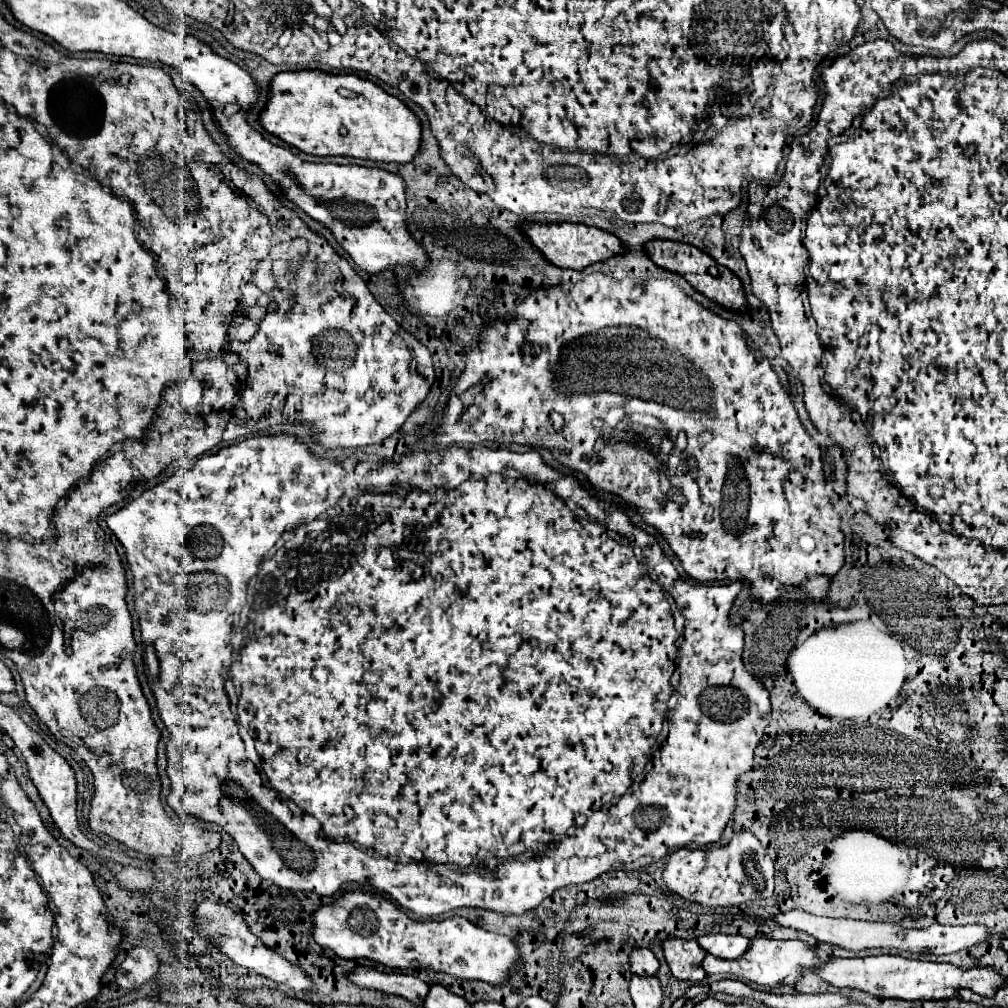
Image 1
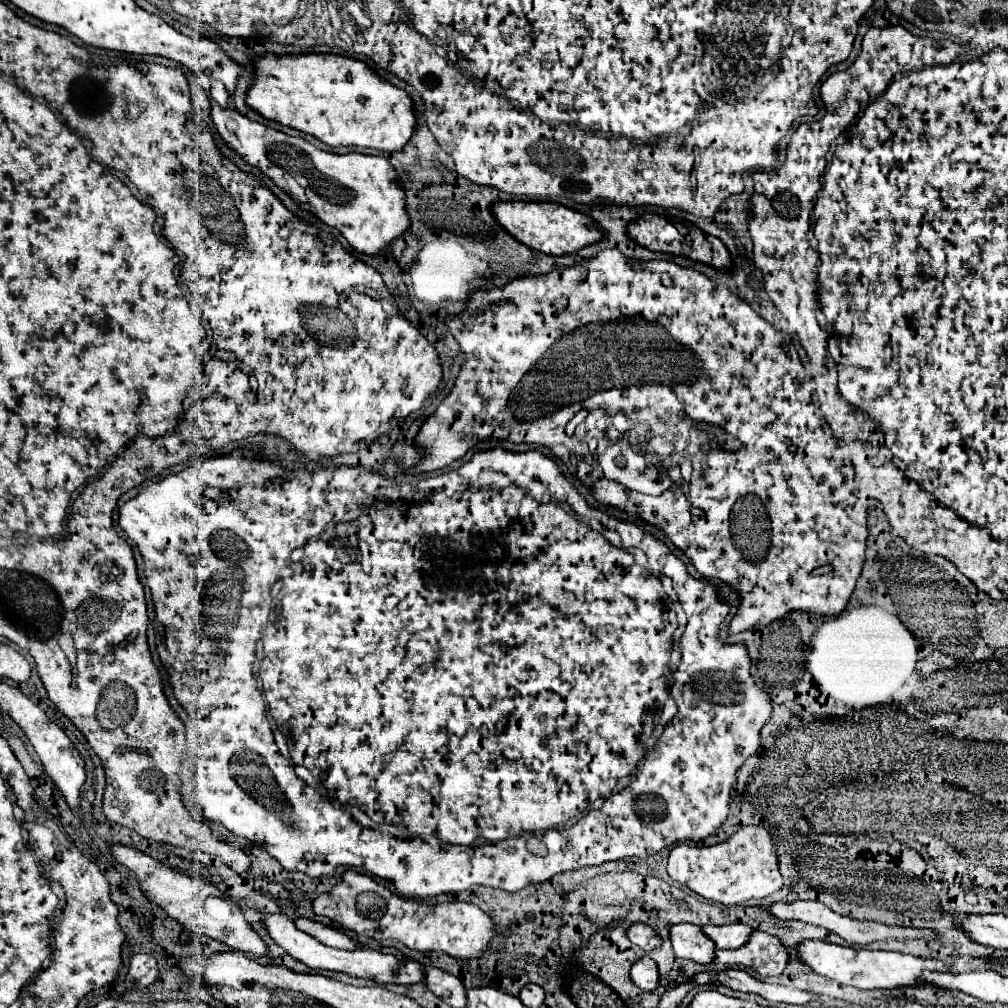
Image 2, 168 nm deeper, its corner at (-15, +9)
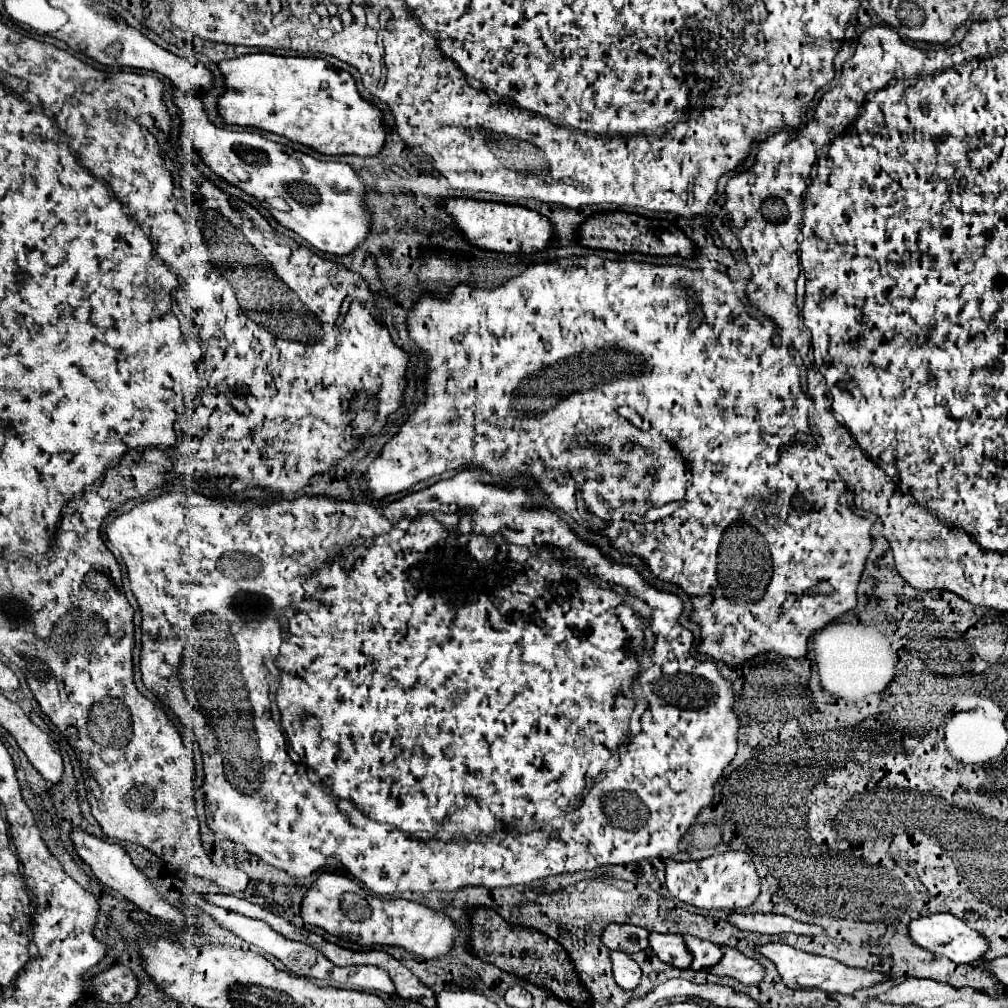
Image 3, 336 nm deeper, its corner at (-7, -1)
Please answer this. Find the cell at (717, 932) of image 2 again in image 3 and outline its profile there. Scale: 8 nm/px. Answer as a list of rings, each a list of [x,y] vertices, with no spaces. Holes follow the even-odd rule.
[[[685,935],[685,943],[687,943],[687,949],[691,951],[693,955],[693,963],[691,963],[691,969],[701,969],[701,967],[713,967],[715,963],[719,963],[723,951],[721,951],[721,945],[713,943],[713,941],[701,941],[697,937],[691,937],[691,935]]]

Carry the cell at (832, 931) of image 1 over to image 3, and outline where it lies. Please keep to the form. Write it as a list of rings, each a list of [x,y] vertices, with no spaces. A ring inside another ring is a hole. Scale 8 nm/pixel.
[[[731,913],[729,923],[743,929],[743,931],[755,931],[755,933],[767,933],[767,935],[781,935],[781,933],[797,933],[797,935],[825,935],[825,929],[813,923],[801,923],[787,915],[775,915],[775,913]]]

